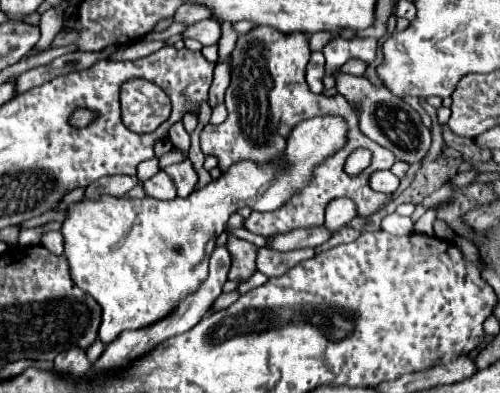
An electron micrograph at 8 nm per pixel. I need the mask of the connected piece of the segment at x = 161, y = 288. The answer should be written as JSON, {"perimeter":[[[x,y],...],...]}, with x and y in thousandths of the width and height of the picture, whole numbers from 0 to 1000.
{"perimeter":[[[678,293],[610,303],[590,318],[590,328],[574,344],[574,369],[566,384],[566,430],[562,415],[546,415],[546,405],[522,420],[502,405],[478,410],[454,435],[446,435],[438,455],[426,455],[418,471],[390,481],[370,506],[350,501],[342,511],[322,511],[306,501],[258,506],[198,496],[194,506],[166,501],[162,511],[142,517],[134,532],[134,552],[122,573],[122,598],[130,613],[130,659],[138,669],[142,710],[150,715],[150,725],[190,756],[190,766],[206,786],[198,863],[214,878],[230,868],[230,858],[238,858],[250,837],[282,837],[338,802],[362,751],[390,740],[394,725],[414,705],[418,634],[422,623],[430,623],[434,598],[450,588],[458,552],[482,527],[502,527],[506,537],[550,537],[566,527],[590,491],[610,481],[618,461],[630,455],[630,430],[654,399],[694,369],[694,328],[694,308]]]}

